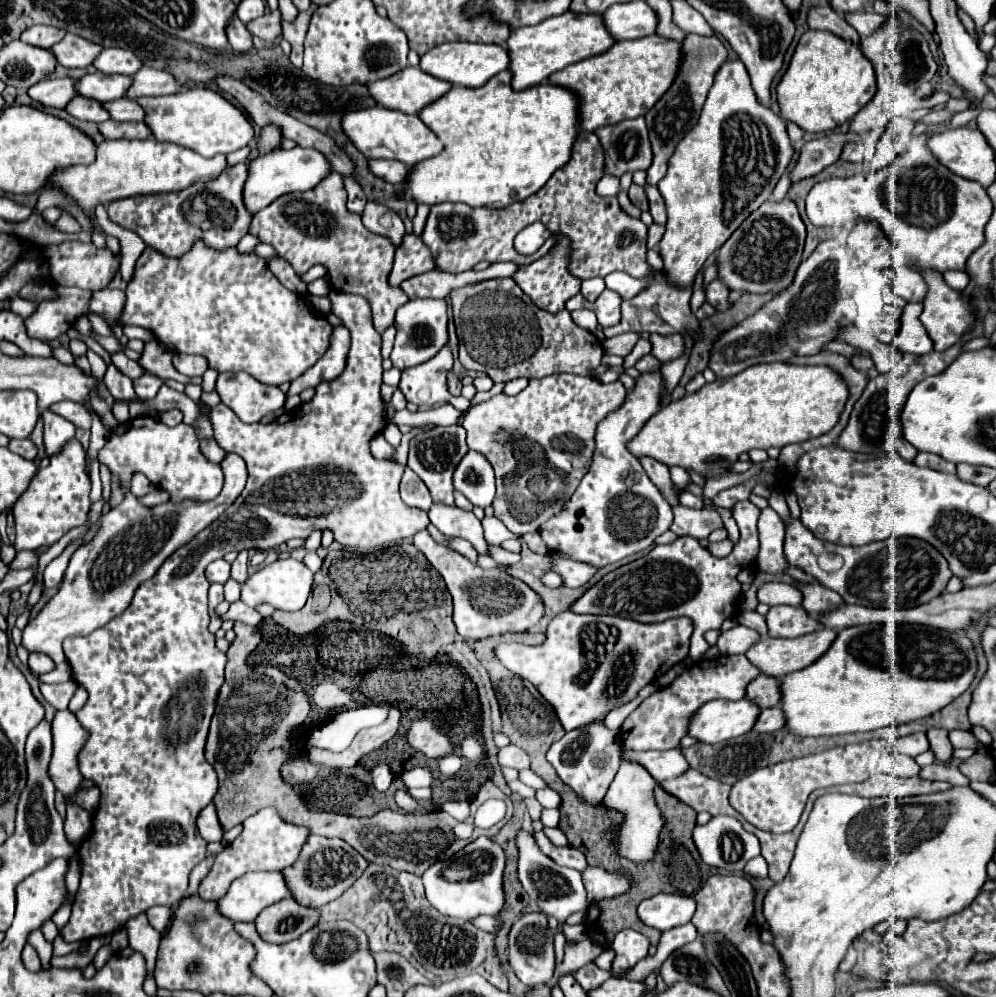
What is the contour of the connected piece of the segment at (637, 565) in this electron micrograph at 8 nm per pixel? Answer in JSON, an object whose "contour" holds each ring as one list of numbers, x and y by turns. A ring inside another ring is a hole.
{"contour":[[740,501,732,508,732,515,739,527,740,541,728,557,714,557,694,537,678,537,674,543,656,545,646,557,604,575,572,605,572,611,614,615,640,623,662,623,670,617,688,617,694,625,688,656,694,663,700,661,710,649,704,633,720,629,724,619,736,617,740,601,740,583,736,577,758,555,756,521,760,509,750,501]]}

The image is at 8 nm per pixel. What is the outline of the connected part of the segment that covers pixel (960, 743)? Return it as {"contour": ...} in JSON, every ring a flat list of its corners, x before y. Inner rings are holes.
{"contour":[[950,731,950,743,954,747,970,747,970,749,976,749,978,747,978,739,970,733,970,731]]}

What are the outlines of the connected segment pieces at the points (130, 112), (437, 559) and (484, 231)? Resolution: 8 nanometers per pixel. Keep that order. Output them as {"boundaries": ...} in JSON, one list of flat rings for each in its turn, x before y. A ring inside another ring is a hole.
{"boundaries":[[[126,97,104,103,104,107,110,111,114,121,144,121,144,117,146,117,144,109,136,101,126,99]],[[426,529,414,535,414,545,426,555,432,567,444,577,446,587,454,599,452,621,458,635,470,639,484,639,504,633,524,633,544,617,544,603,536,591,524,581,500,569,480,569,460,553,436,543]],[[582,131,572,159,558,169,548,183,528,199,520,203,512,203,502,209,488,209,488,207,468,207,462,203,438,203,430,207,430,215,426,219,426,227,422,233,424,245,430,249,436,269,448,273,462,273,472,269,480,261,512,261,518,265,528,265,534,259,544,257,554,245,558,245,558,237,564,235,570,239,570,273,580,279,590,277,606,277,612,271,624,271,632,277,664,277,662,271,652,271,646,261,646,231,648,227,630,215,626,215,618,207,616,197,598,197,596,183,604,175,604,149,598,143,594,133],[542,221,550,231,552,237,534,253,534,255,520,255,514,251,512,241,518,231,526,225]]]}

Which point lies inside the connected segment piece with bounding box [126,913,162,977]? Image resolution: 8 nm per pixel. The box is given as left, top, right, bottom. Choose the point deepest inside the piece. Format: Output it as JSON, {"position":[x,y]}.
{"position":[143,938]}

